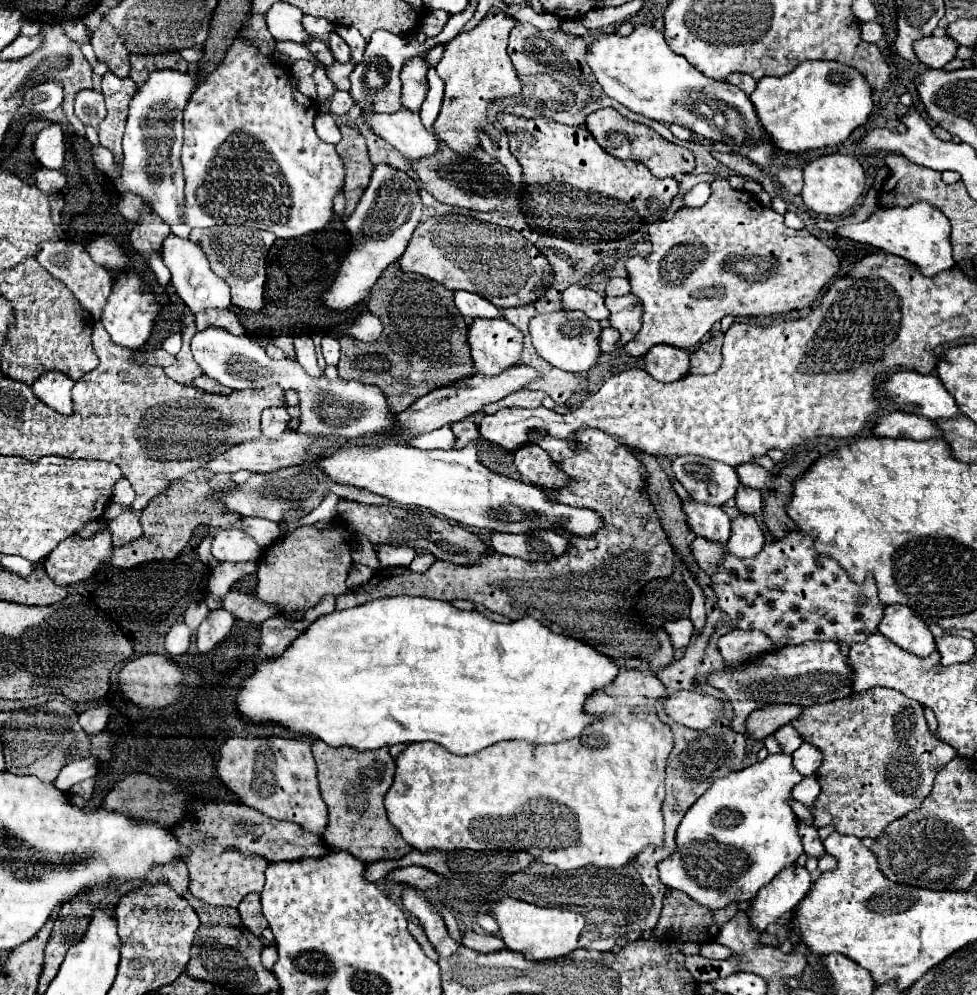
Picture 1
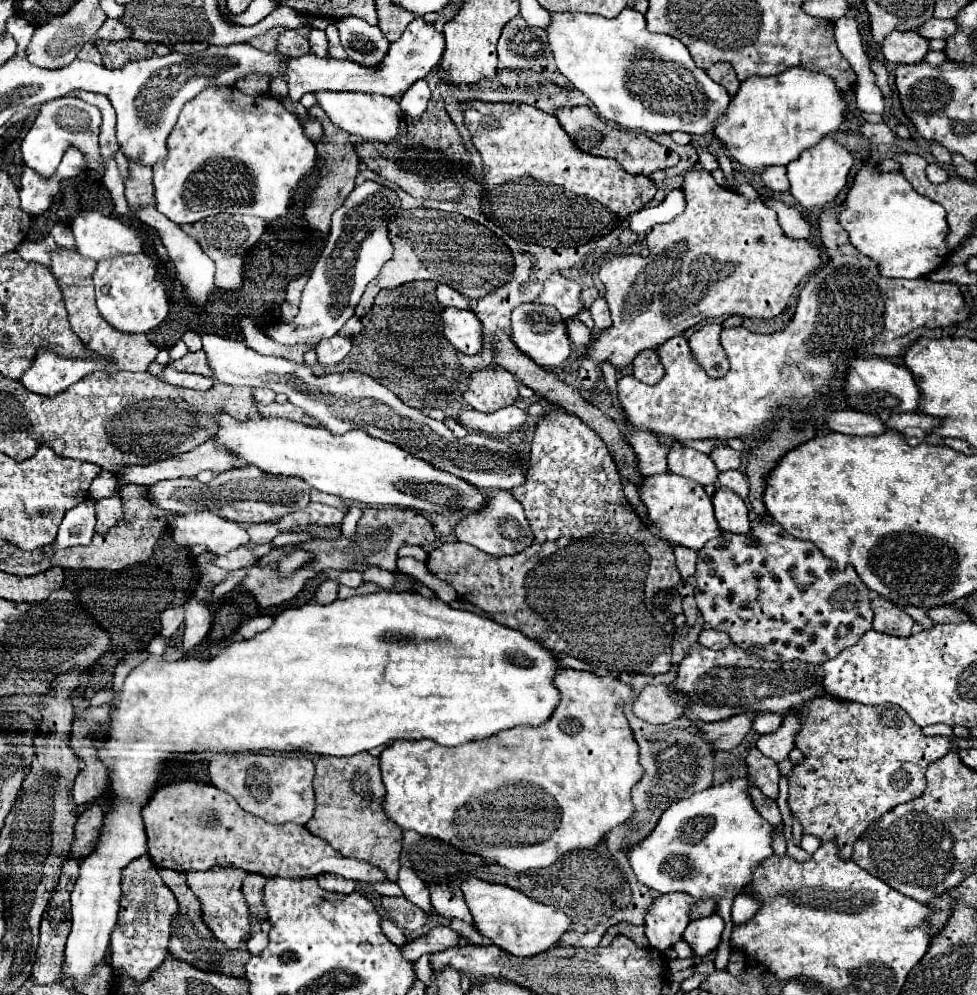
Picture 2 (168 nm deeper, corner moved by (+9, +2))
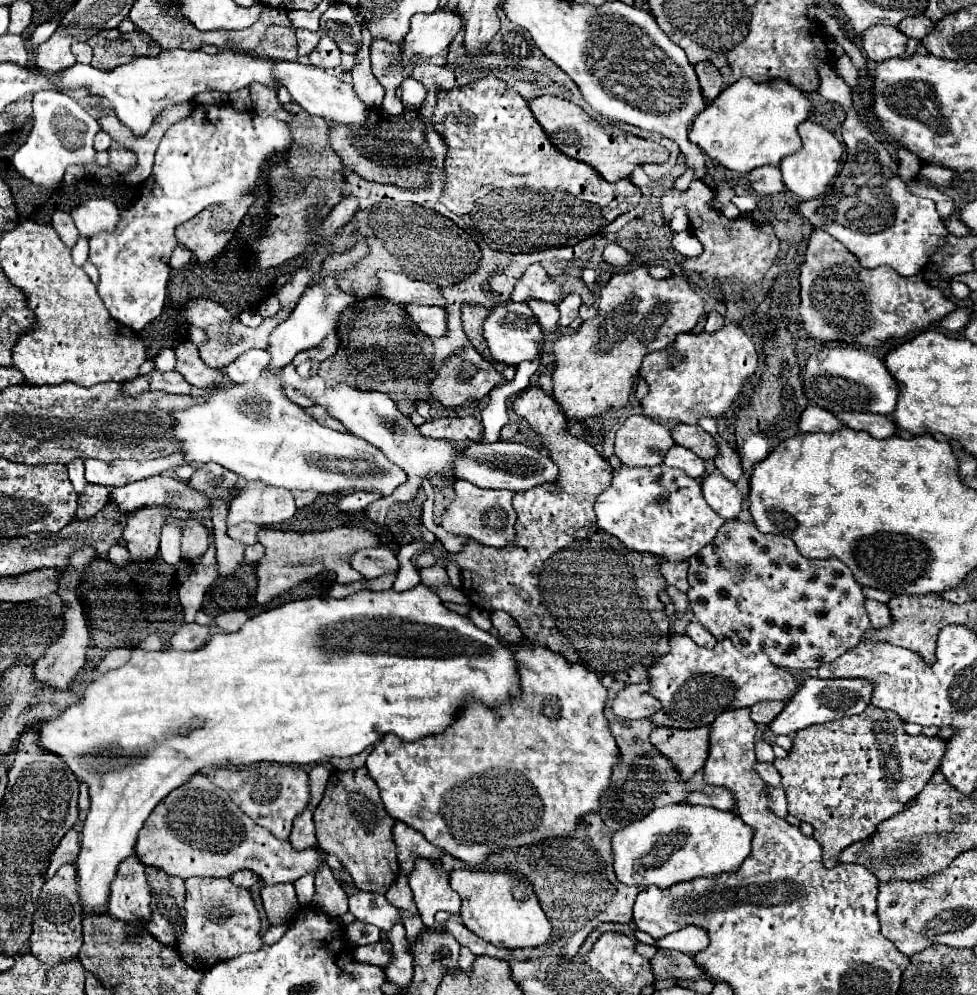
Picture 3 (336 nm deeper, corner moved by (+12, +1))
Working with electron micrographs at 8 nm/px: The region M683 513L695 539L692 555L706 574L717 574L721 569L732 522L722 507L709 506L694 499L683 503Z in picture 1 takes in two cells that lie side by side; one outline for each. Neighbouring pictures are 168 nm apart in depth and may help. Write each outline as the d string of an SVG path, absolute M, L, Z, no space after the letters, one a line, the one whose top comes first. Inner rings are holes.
M694 499L683 503L683 513L695 537L707 538L726 545L731 534L732 522L722 507L709 506Z
M695 537L692 541L693 559L710 577L717 574L719 569L721 569L726 553L725 545L712 542L712 540L707 540L707 538Z

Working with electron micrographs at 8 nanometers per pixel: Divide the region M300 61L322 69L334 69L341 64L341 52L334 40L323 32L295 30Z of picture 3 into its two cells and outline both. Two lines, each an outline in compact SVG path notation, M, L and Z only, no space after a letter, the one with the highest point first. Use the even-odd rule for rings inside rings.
M295 30L296 40L298 43L298 56L300 61L306 61L308 55L318 46L323 32L312 32L310 30Z
M323 34L318 46L308 55L307 62L322 69L334 69L341 64L341 52L334 40Z

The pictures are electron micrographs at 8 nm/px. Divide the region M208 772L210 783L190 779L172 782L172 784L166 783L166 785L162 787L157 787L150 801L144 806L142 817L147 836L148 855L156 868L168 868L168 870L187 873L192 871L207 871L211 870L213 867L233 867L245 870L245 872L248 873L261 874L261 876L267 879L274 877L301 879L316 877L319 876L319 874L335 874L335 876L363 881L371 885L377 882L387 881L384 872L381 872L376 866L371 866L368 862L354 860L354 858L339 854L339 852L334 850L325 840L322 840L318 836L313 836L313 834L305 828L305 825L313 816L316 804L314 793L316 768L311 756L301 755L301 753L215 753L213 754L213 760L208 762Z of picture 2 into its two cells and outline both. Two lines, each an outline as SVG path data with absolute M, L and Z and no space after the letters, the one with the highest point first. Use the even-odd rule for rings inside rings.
M215 753L208 762L210 783L235 798L243 810L272 824L292 822L305 826L315 811L314 779L316 768L311 756L301 753Z
M194 779L166 783L157 787L156 792L142 810L147 849L156 868L168 868L177 872L207 871L213 867L233 867L252 874L261 874L267 879L282 878L312 878L319 874L335 874L356 881L373 885L387 881L384 872L368 862L345 857L331 845L318 836L313 836L305 826L287 822L272 824L249 814L243 810L233 796L227 794L213 783L196 781Z

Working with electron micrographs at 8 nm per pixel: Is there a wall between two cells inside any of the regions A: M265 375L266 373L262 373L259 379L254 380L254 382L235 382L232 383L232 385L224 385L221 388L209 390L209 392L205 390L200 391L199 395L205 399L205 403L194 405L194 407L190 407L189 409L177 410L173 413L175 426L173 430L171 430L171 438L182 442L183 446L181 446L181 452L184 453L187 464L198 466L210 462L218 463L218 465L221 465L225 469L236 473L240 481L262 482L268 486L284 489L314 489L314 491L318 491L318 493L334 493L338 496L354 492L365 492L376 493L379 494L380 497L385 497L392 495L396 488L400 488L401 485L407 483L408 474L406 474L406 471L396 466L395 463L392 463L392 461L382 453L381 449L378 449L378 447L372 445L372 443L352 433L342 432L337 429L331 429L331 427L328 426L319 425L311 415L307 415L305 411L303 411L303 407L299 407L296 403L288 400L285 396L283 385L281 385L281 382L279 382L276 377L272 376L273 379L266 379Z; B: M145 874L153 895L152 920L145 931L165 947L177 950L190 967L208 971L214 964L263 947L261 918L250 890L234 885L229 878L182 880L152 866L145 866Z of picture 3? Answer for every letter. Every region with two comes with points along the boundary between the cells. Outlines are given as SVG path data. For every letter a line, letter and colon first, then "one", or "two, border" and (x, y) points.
A: one
B: two, border (185, 880), (183, 927), (176, 941), (177, 949)

